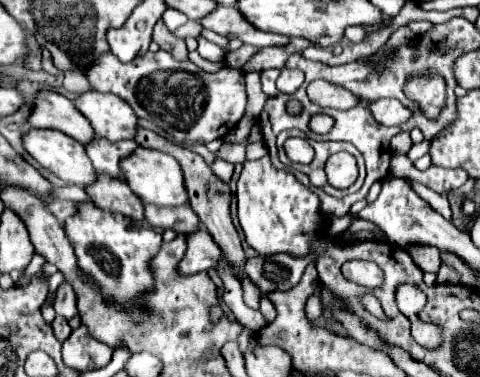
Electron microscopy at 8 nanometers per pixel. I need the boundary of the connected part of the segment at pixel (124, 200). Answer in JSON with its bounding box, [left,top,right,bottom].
[86,173,142,221]

